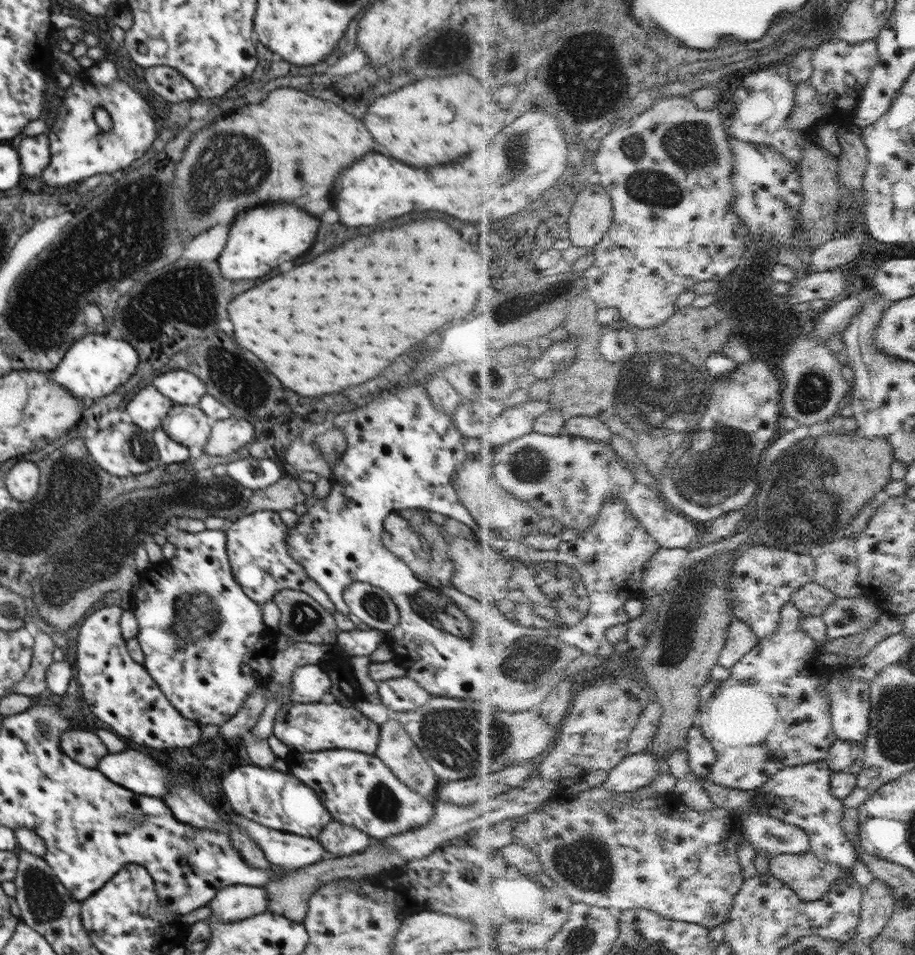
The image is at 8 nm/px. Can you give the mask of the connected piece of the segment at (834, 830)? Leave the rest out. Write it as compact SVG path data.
M827 762L811 763L788 767L772 777L768 784L752 791L754 803L744 809L741 815L766 814L780 818L790 824L802 826L812 842L812 851L821 860L838 863L846 869L854 868L861 858L859 849L844 829L844 810L846 803L833 791L834 770Z

